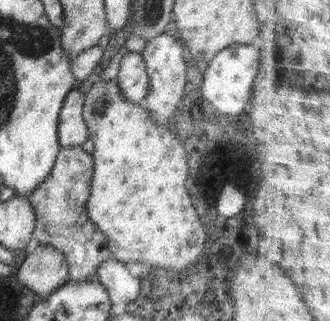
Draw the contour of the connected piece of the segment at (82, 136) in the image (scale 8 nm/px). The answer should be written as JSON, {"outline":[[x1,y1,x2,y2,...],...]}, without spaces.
{"outline":[[77,87,63,100,59,114,58,138,62,147,76,147,88,140,88,127,82,118,85,95]]}

